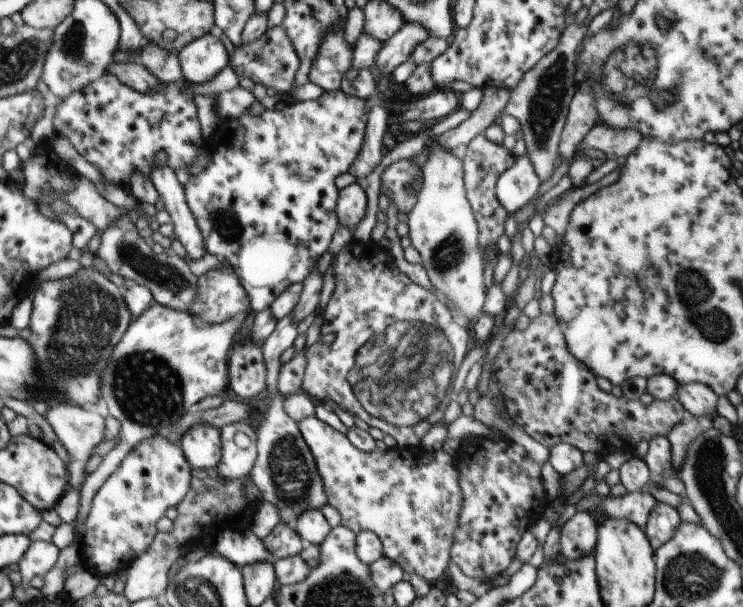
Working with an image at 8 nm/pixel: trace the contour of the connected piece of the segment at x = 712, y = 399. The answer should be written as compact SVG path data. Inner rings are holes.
M690 382L681 385L677 396L687 414L710 418L716 415L716 402L719 396L705 384Z

